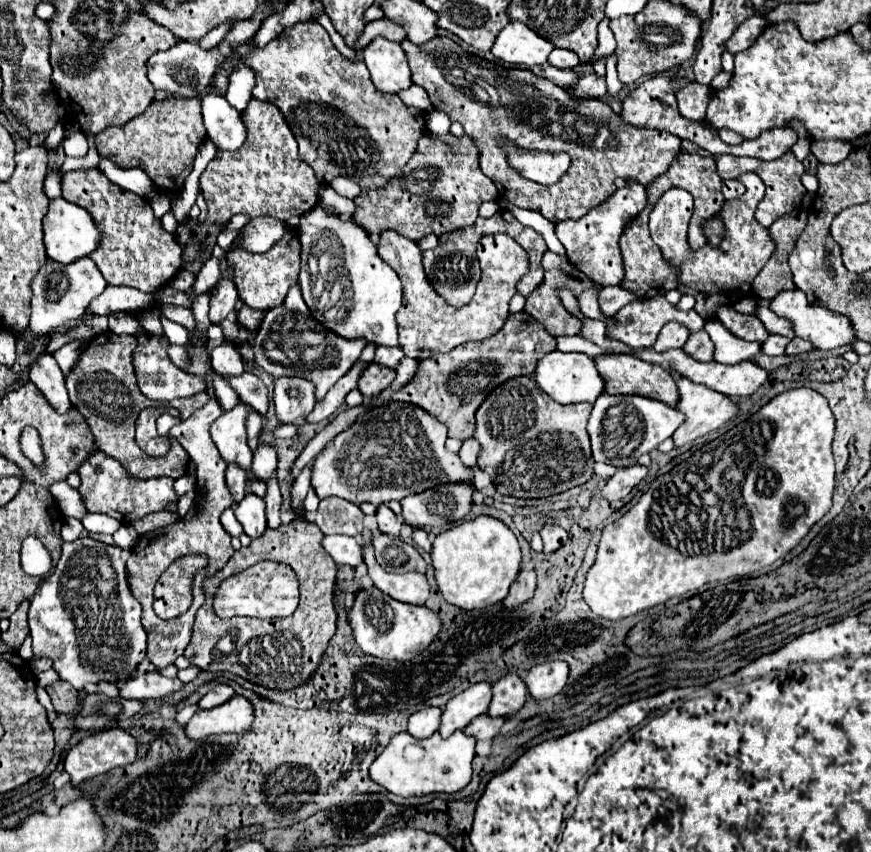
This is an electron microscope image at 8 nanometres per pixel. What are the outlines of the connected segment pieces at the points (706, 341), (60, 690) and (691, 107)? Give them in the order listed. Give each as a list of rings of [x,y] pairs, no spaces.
[[[705,331],[691,333],[687,343],[683,345],[683,349],[699,361],[711,361],[713,359],[713,343],[711,343],[711,337]]]
[[[57,681],[45,689],[57,713],[73,713],[77,709],[77,689],[73,689],[69,683]]]
[[[693,83],[693,85],[685,87],[683,91],[677,93],[679,113],[691,121],[703,121],[709,93],[711,93],[711,87],[701,85],[701,83]]]

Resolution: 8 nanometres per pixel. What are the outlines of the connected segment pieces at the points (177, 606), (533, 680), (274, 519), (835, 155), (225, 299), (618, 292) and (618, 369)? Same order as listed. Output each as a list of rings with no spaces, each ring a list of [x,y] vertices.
[[[185,555],[175,561],[155,587],[153,609],[161,619],[183,615],[193,603],[193,579],[199,569],[207,567],[205,555]]]
[[[545,661],[539,665],[533,665],[527,675],[525,683],[535,699],[549,699],[557,695],[569,677],[569,665],[563,661]]]
[[[273,471],[273,475],[267,479],[265,503],[267,503],[267,525],[271,529],[277,529],[281,525],[281,519],[279,519],[281,493],[279,493],[279,483],[277,483],[277,471]]]
[[[813,143],[811,153],[821,163],[841,163],[853,151],[851,143]]]
[[[225,273],[223,279],[215,285],[213,297],[211,297],[211,309],[209,309],[209,321],[211,325],[217,325],[225,319],[225,315],[231,315],[237,301],[237,289],[233,285],[233,275]]]
[[[615,285],[615,287],[603,287],[605,291],[599,293],[599,305],[601,305],[601,311],[605,315],[613,315],[615,311],[619,311],[619,307],[625,307],[627,303],[635,301],[637,295],[627,291],[625,287],[621,289],[621,285]]]
[[[631,353],[599,355],[593,361],[597,365],[597,371],[603,375],[605,393],[609,393],[609,395],[619,395],[619,393],[645,395],[645,397],[651,397],[651,399],[659,399],[659,401],[663,401],[667,405],[675,405],[677,399],[679,399],[673,375],[669,371],[665,371],[661,365],[647,363],[647,361],[643,361],[643,359],[639,359],[639,357],[631,355]]]

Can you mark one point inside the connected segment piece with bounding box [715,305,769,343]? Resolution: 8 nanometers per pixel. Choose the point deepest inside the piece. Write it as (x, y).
(748, 327)

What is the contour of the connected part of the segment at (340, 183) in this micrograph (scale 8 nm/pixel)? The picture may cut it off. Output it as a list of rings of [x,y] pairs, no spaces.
[[[333,179],[331,187],[335,189],[335,193],[339,193],[343,197],[357,197],[359,195],[359,185],[353,183],[351,179]]]

